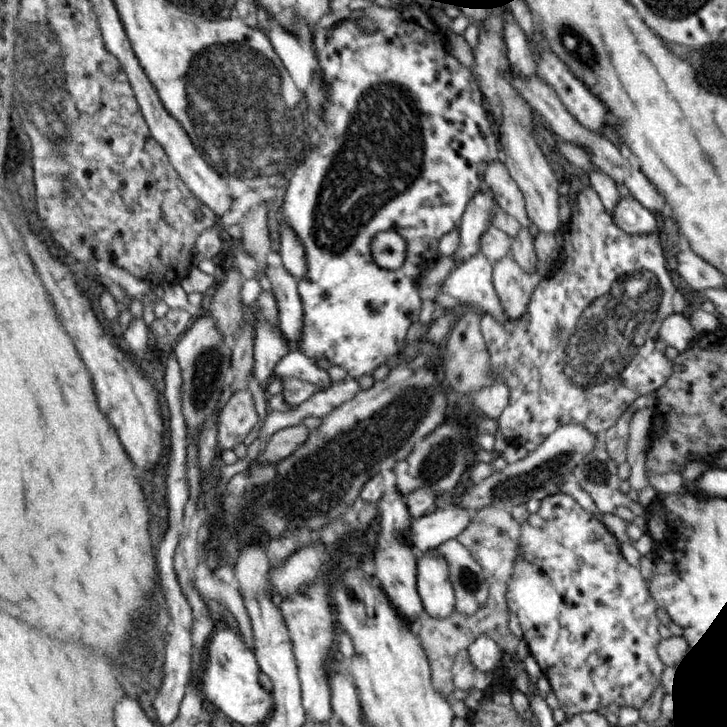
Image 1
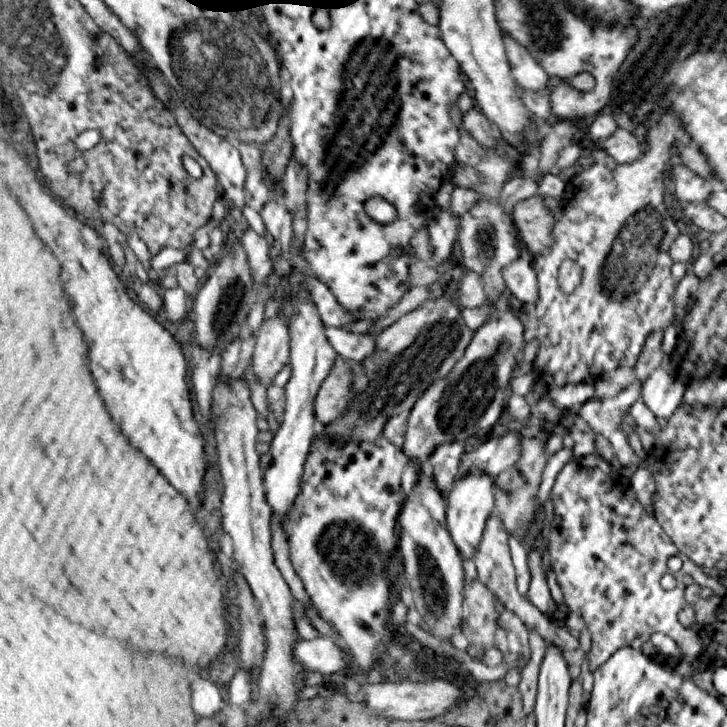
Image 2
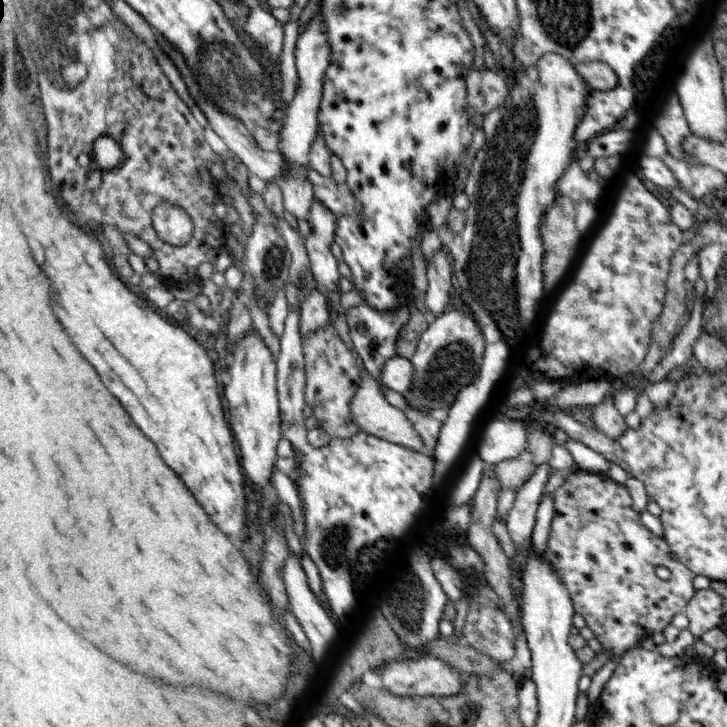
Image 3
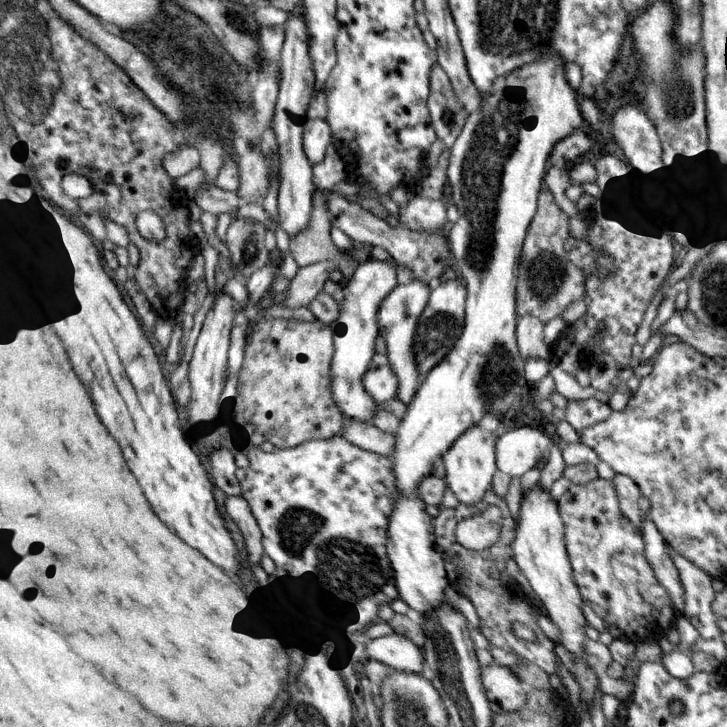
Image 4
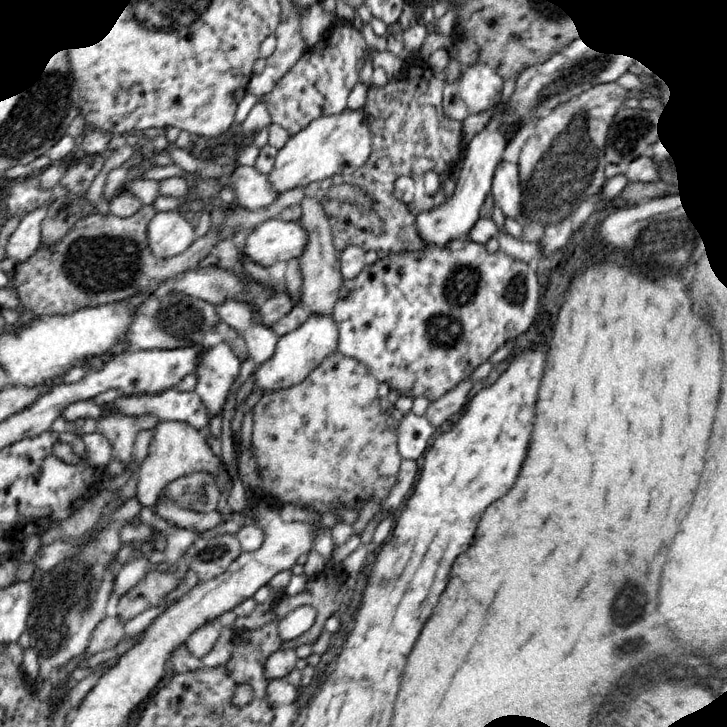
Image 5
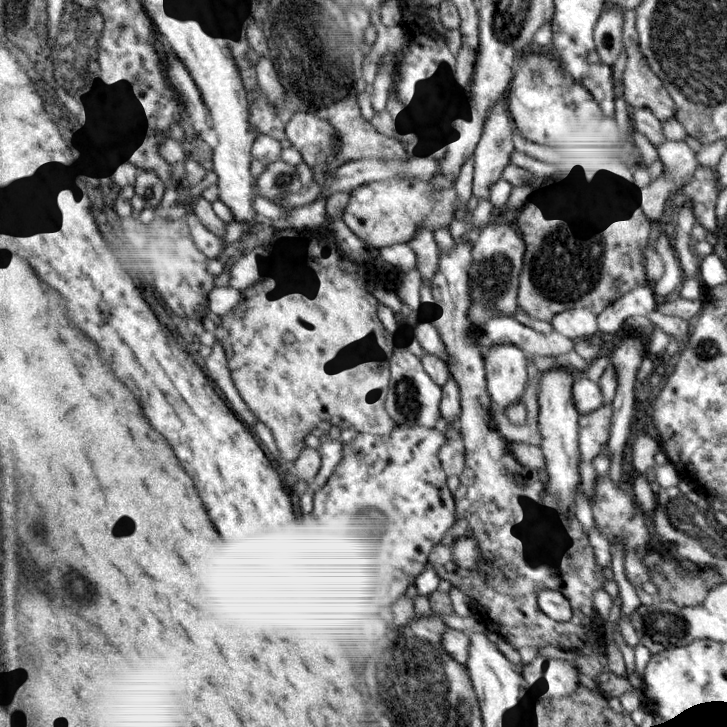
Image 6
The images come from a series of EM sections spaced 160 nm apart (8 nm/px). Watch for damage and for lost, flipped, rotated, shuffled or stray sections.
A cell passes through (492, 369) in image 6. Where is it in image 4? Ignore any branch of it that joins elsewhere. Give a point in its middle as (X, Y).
(471, 466)

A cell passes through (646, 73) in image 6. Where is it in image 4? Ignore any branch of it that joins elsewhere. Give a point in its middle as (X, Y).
(638, 139)

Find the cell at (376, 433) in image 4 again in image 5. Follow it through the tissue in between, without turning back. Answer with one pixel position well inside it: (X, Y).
(319, 262)

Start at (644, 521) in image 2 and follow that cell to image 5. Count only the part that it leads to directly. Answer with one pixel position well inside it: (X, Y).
(320, 79)

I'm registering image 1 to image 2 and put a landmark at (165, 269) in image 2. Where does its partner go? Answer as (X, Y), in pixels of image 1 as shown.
(155, 298)

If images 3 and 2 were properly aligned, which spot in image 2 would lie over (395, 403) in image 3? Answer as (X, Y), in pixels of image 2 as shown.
(377, 383)

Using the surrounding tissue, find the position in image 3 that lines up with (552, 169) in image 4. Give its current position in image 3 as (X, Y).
(589, 165)

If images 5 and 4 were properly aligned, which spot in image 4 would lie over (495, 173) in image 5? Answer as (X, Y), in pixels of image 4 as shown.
(444, 651)

